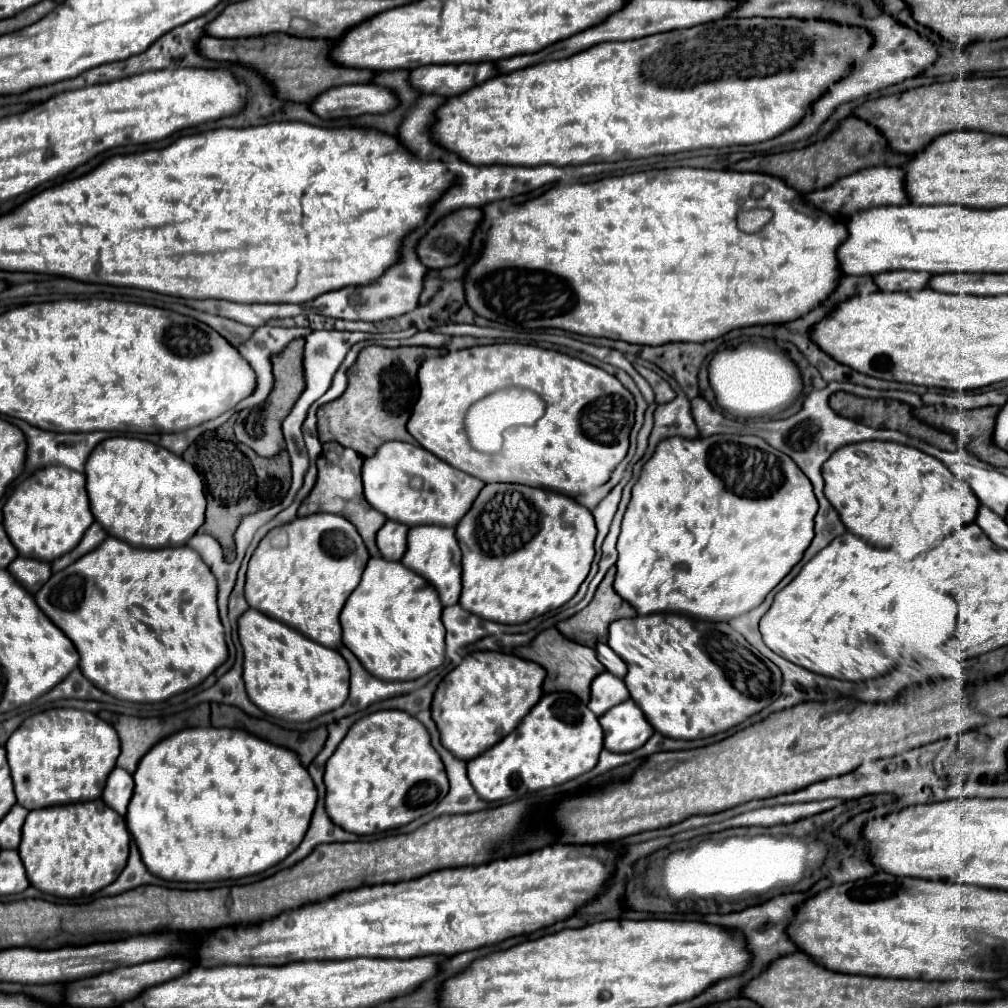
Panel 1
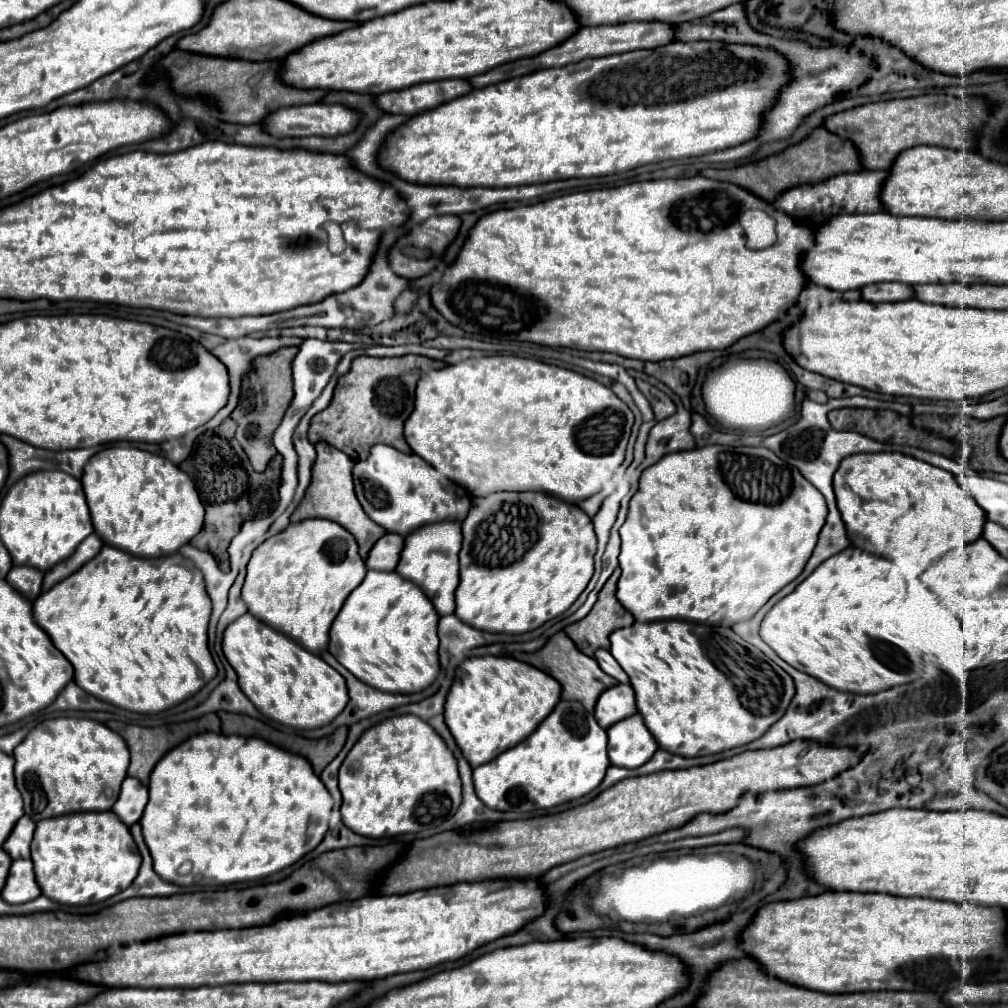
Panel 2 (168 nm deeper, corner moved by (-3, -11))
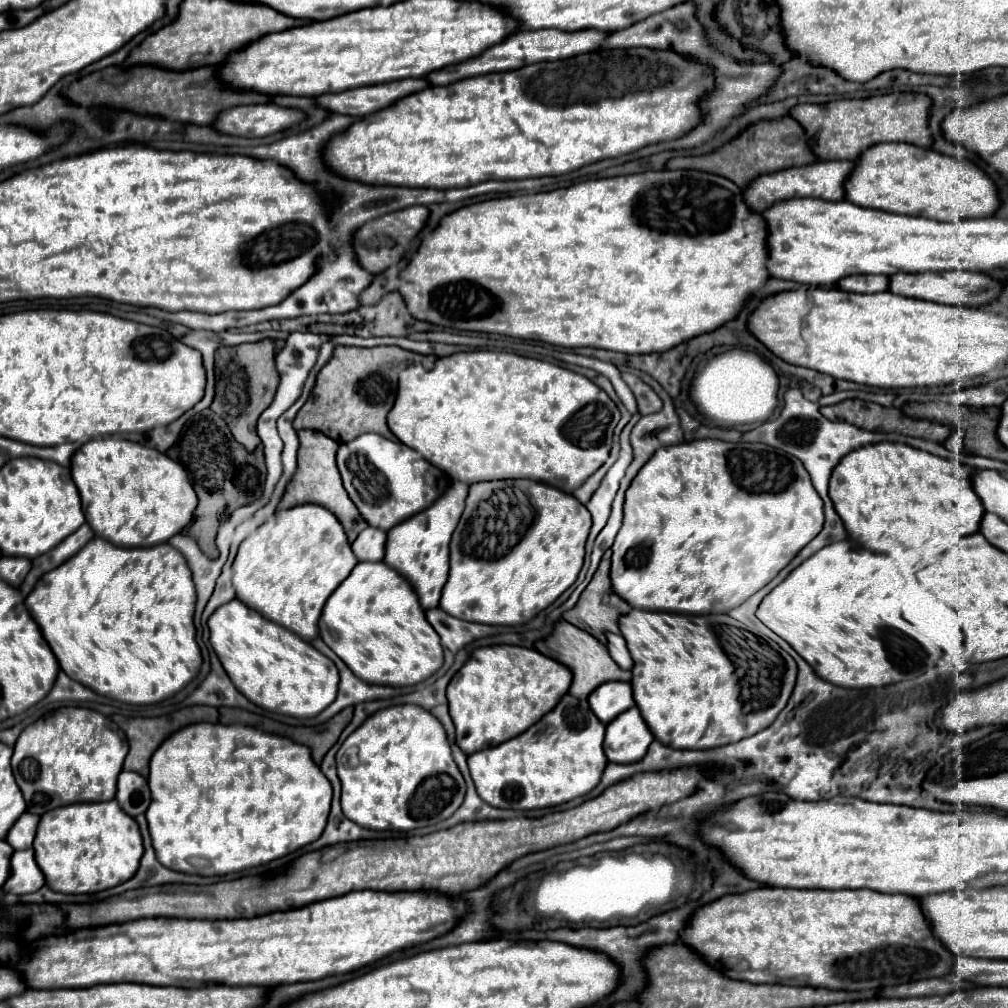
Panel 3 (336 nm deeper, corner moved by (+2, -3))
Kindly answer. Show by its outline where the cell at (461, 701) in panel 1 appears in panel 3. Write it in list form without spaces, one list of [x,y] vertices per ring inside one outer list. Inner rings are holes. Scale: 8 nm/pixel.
[[[515,645],[475,649],[447,685],[449,715],[457,731],[457,745],[465,755],[473,755],[487,745],[499,745],[517,737],[551,711],[569,685],[571,671],[533,649]]]

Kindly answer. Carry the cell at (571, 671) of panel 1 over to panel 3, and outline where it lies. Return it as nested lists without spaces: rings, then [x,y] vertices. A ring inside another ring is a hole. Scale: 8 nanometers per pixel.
[[[559,621],[555,625],[555,631],[551,633],[551,637],[543,639],[543,641],[537,641],[533,645],[539,653],[551,657],[551,659],[557,659],[559,663],[567,665],[573,673],[573,683],[569,687],[569,693],[577,699],[587,699],[589,693],[599,687],[601,683],[607,683],[607,681],[629,681],[631,679],[631,671],[623,671],[615,665],[615,661],[609,657],[605,645],[601,645],[595,637],[591,637],[589,633],[565,623],[565,621]]]

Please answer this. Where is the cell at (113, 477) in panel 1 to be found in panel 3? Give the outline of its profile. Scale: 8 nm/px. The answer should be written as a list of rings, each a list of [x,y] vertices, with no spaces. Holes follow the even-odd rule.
[[[93,439],[81,445],[71,459],[71,475],[79,489],[83,513],[97,537],[109,539],[119,547],[151,547],[169,541],[181,533],[193,519],[197,495],[187,479],[185,469],[157,449],[143,447],[125,439]]]

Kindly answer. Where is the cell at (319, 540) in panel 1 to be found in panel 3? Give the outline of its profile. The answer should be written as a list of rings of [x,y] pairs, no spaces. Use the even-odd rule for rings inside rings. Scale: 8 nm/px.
[[[299,505],[277,511],[241,543],[233,563],[233,585],[237,599],[247,607],[293,631],[303,641],[311,641],[319,635],[317,621],[327,599],[355,565],[357,557],[337,517],[319,505]]]

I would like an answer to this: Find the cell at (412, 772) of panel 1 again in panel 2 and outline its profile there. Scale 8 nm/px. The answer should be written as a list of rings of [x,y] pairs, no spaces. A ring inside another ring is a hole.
[[[398,715],[390,717],[362,733],[358,743],[346,755],[340,775],[339,790],[342,793],[342,821],[358,835],[366,837],[396,837],[404,833],[418,833],[428,825],[440,825],[450,819],[462,803],[462,783],[458,765],[444,739],[420,717]]]

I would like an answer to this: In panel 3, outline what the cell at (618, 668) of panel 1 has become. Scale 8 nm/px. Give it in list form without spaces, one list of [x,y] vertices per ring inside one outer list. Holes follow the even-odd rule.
[[[607,633],[607,651],[611,655],[611,659],[615,659],[615,663],[621,667],[621,669],[631,669],[633,667],[633,661],[631,661],[631,655],[625,647],[625,639],[617,633]]]

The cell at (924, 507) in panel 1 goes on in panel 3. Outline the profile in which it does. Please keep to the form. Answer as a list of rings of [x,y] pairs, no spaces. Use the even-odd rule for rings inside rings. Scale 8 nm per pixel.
[[[875,443],[845,455],[831,473],[829,497],[837,515],[843,519],[847,535],[869,551],[891,551],[887,555],[909,557],[915,569],[923,569],[939,559],[949,535],[965,537],[979,531],[983,505],[971,485],[971,469],[953,461],[941,459],[927,451],[909,447],[905,443]]]

